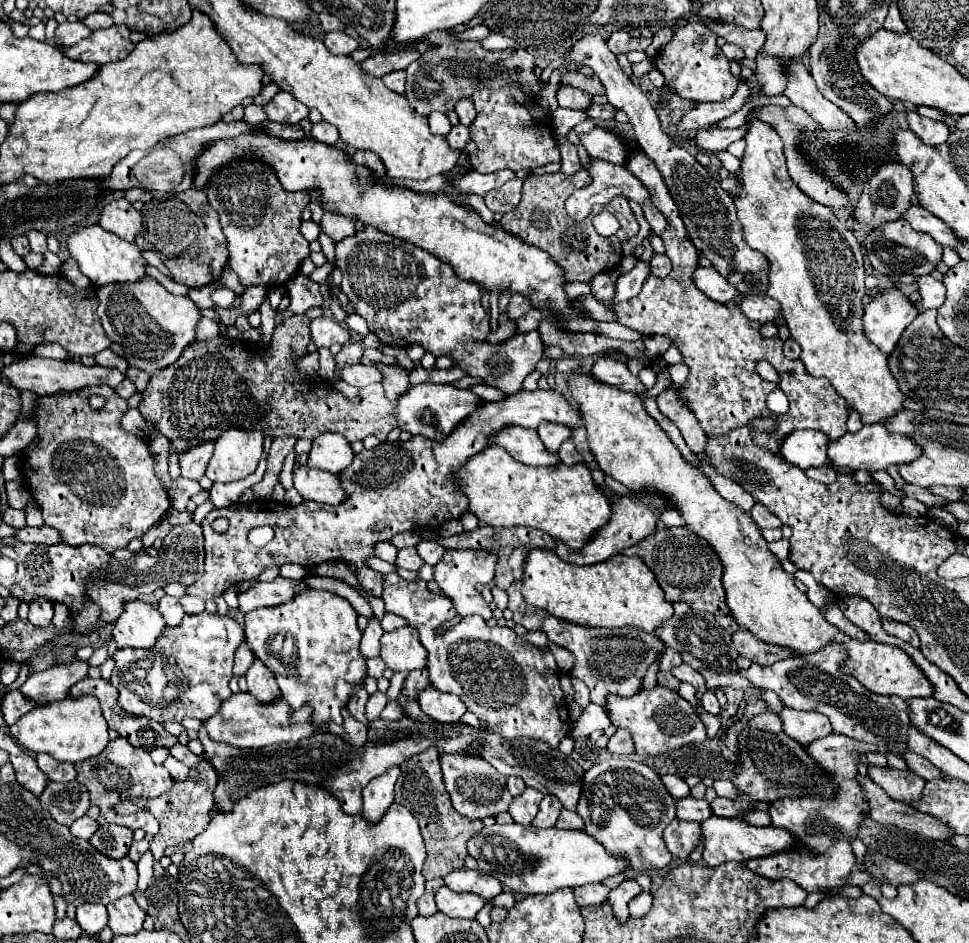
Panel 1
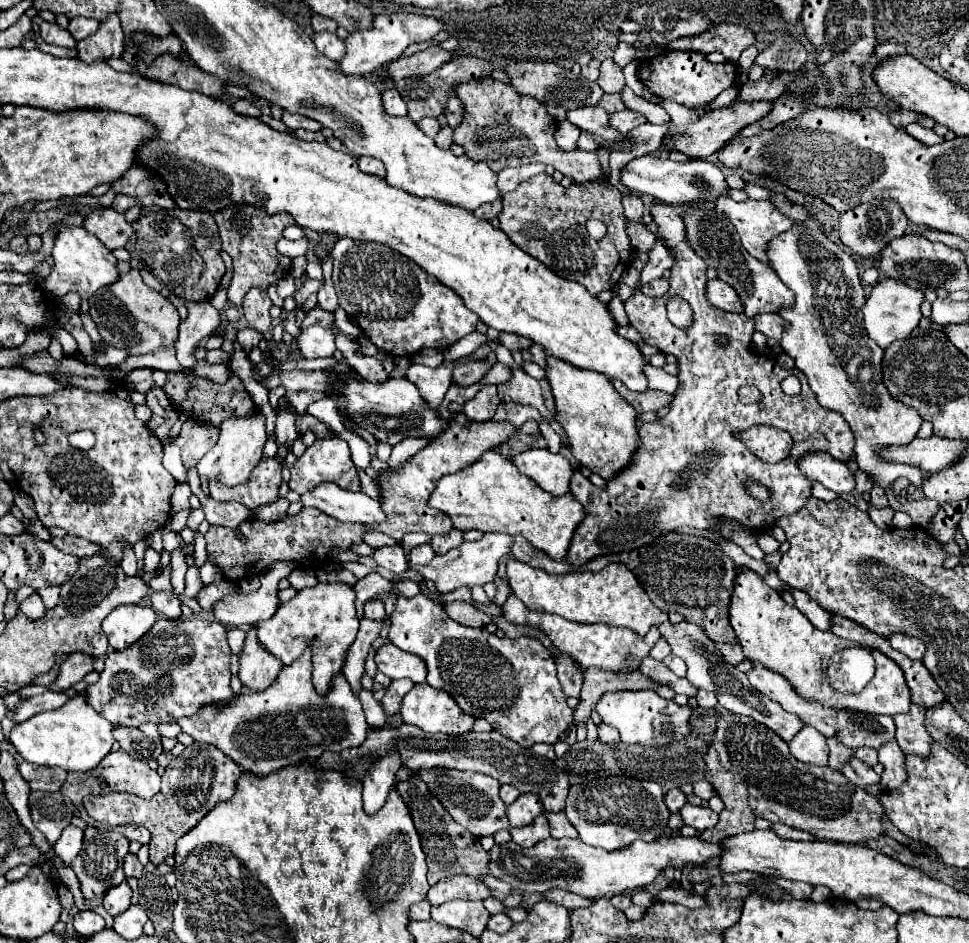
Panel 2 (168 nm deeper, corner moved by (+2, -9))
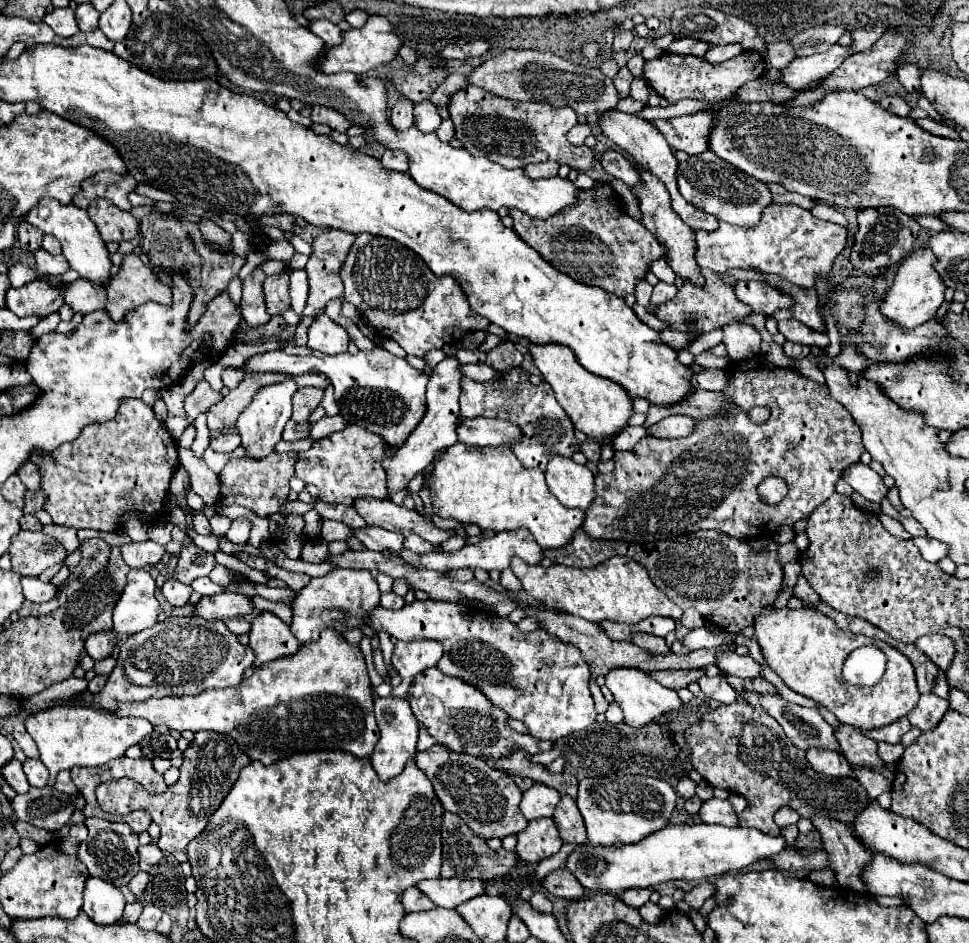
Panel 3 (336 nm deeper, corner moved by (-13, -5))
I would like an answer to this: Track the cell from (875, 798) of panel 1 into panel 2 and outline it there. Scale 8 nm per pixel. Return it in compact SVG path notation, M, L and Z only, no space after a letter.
M722 715L716 723L716 733L712 735L712 741L704 755L704 779L716 789L716 793L722 797L726 809L720 813L720 821L714 829L704 831L700 837L710 843L720 843L732 835L746 833L754 829L754 821L758 817L768 819L770 823L786 823L796 829L808 831L814 837L822 841L840 841L840 843L860 843L862 839L874 839L878 835L884 835L880 825L880 815L884 813L880 801L872 795L868 795L862 787L856 787L850 783L840 771L830 767L816 767L808 763L796 761L788 745L770 729L764 725L752 721L750 717L740 715Z

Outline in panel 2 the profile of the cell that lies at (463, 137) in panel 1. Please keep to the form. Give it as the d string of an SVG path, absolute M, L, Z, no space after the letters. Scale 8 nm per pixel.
M440 127L440 131L436 133L436 137L434 137L434 143L438 145L438 147L444 147L444 149L448 149L450 145L452 145L452 127Z

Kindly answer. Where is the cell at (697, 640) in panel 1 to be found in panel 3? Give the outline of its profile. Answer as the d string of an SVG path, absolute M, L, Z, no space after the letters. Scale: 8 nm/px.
M741 691L741 697L745 699L745 703L753 707L761 707L771 717L775 717L781 723L787 737L795 743L795 747L803 751L807 751L809 747L839 749L831 725L819 715L817 709L789 703L777 693Z

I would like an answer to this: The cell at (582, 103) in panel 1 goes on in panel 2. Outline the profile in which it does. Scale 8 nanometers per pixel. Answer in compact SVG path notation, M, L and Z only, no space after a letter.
M580 107L568 111L568 121L580 127L584 133L598 135L606 141L620 141L620 131L610 125L610 115L602 107Z

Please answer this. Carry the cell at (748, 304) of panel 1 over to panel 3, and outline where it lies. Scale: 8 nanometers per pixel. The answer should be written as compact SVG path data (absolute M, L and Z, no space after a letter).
M785 319L785 321L779 321L779 331L785 335L787 341L793 341L793 343L803 343L803 345L829 345L829 341L823 343L823 337L829 339L827 335L821 335L817 331L813 331L811 327L803 325L803 323L797 323L795 319Z

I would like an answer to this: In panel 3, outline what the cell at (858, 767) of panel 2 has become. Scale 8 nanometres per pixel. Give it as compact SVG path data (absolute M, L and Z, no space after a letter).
M841 725L835 731L835 737L841 745L841 751L849 765L855 767L867 767L871 771L877 771L883 767L883 761L877 755L877 743L863 735L859 729L851 725Z

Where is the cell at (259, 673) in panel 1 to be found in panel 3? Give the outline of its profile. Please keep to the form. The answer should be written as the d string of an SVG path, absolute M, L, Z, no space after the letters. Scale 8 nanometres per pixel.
M259 613L253 619L249 639L249 647L255 651L255 667L295 655L299 649L299 641L291 635L289 625L273 613Z

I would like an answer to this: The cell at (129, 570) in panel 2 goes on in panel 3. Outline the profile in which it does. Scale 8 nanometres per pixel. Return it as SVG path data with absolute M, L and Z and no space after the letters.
M131 569L127 587L113 611L113 629L133 635L153 627L163 613L163 605L155 599L155 579L145 569Z

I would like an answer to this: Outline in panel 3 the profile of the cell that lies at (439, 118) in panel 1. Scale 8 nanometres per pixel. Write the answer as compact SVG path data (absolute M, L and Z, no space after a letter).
M417 103L415 105L415 125L421 131L435 131L441 125L441 115L437 113L437 107L433 103Z

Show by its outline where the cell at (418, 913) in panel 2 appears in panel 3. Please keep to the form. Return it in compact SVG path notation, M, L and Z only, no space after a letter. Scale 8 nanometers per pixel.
M409 887L403 893L403 907L407 913L417 913L417 911L433 909L435 903L431 899L427 899L427 895L423 891L419 891L417 887Z

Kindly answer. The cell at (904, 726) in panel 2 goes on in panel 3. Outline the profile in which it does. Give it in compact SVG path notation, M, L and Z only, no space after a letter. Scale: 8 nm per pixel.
M921 695L917 707L909 713L911 715L911 725L917 727L921 733L935 729L943 715L949 709L949 701L941 699L937 695Z

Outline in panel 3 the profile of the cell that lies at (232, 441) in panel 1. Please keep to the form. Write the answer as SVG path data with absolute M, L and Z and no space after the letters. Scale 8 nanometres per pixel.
M283 381L275 385L267 385L257 391L249 407L243 409L243 413L237 419L237 431L241 435L241 447L245 449L245 457L249 459L265 459L269 453L275 451L275 445L281 441L281 433L285 423L291 419L291 397L297 391L297 385L293 381Z

